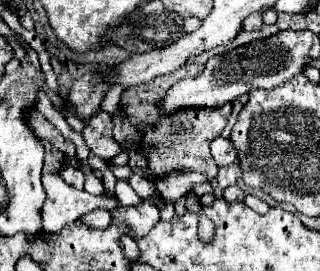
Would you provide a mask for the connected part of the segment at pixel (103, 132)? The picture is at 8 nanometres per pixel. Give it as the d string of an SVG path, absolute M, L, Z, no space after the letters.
M98 112L82 130L82 138L88 144L90 152L100 156L102 160L110 160L120 152L120 144L112 138L112 128L112 116L106 112Z

